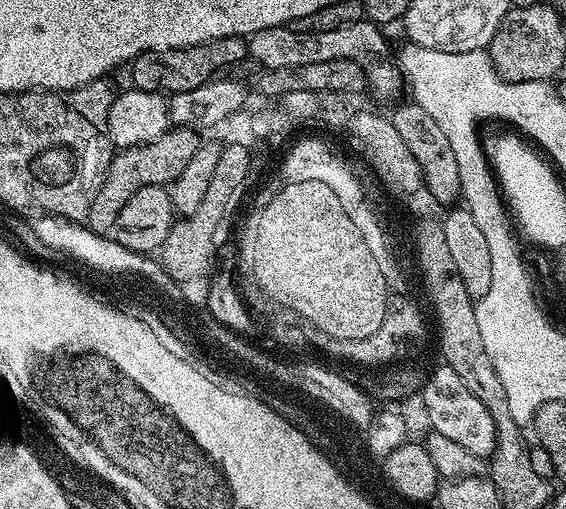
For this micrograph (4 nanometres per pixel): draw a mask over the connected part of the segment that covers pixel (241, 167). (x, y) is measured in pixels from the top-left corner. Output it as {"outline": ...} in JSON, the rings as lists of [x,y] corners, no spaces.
{"outline":[[[233,142],[224,147],[215,174],[208,185],[202,204],[193,215],[174,221],[167,240],[163,240],[159,251],[161,266],[171,276],[194,278],[208,270],[213,258],[213,250],[223,248],[230,241],[229,229],[233,226],[233,217],[238,217],[243,206],[246,187],[250,185],[249,165],[253,158],[241,142]]]}

